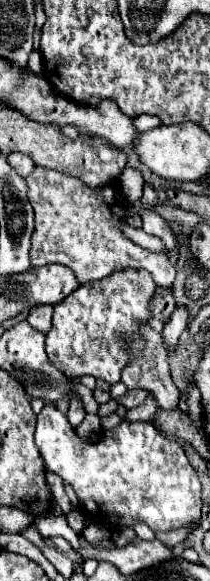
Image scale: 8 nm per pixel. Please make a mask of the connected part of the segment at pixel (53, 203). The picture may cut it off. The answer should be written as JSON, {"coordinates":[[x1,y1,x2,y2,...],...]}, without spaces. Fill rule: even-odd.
{"coordinates":[[37,166,25,180,35,210,35,230,29,252,31,266,39,268,59,262,71,268,81,284,107,278,125,268,143,268,153,276,157,286,173,284,175,266,169,262,167,254,149,252,123,236,121,222,127,202,115,184,103,186,103,190,91,190,79,178,49,168,45,170,41,166]]}

